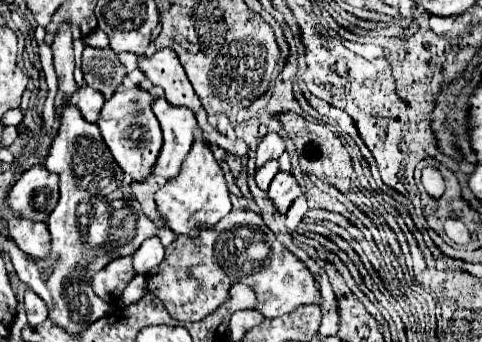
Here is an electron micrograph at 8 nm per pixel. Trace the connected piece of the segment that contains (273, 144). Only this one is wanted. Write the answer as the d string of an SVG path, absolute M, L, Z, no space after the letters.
M268 132L262 142L258 144L258 150L256 150L256 168L260 168L264 162L272 160L272 158L280 158L282 152L286 150L286 140L276 134L276 132Z

